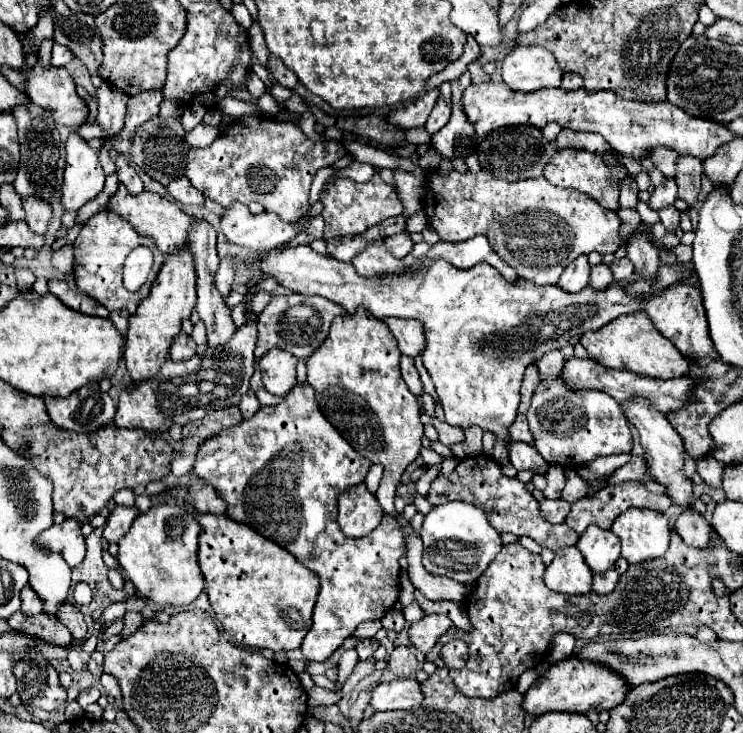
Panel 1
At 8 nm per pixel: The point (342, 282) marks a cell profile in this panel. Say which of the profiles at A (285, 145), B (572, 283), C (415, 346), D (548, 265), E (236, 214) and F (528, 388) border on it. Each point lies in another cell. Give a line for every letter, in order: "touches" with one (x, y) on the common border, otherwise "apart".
A: apart
B: touches (569, 291)
C: touches (414, 319)
D: touches (535, 282)
E: touches (272, 248)
F: touches (524, 372)

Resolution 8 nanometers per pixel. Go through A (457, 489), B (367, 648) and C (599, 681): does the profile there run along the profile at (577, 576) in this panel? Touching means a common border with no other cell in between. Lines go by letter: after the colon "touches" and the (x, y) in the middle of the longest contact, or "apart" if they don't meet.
A: touches (565, 546)
B: apart
C: apart

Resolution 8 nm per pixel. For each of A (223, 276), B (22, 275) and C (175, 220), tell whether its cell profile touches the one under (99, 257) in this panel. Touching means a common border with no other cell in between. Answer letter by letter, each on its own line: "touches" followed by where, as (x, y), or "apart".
A: apart
B: apart
C: touches (136, 230)

